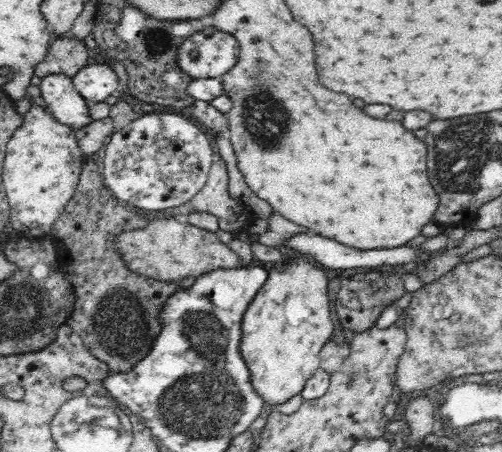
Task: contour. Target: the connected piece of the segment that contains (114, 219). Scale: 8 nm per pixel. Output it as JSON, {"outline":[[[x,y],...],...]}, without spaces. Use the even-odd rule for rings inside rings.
{"outline":[[[88,158],[82,165],[81,177],[77,191],[72,200],[66,205],[65,210],[59,214],[48,239],[55,245],[58,253],[58,263],[64,278],[72,283],[76,302],[74,310],[69,315],[65,324],[77,332],[84,342],[85,348],[109,365],[111,371],[125,372],[142,357],[147,356],[149,349],[160,331],[158,316],[163,304],[179,289],[180,280],[161,281],[143,276],[127,268],[122,254],[114,247],[115,238],[123,232],[145,228],[149,220],[139,215],[138,210],[133,210],[117,200],[109,188],[104,184],[104,177],[99,172],[95,161]]]}

